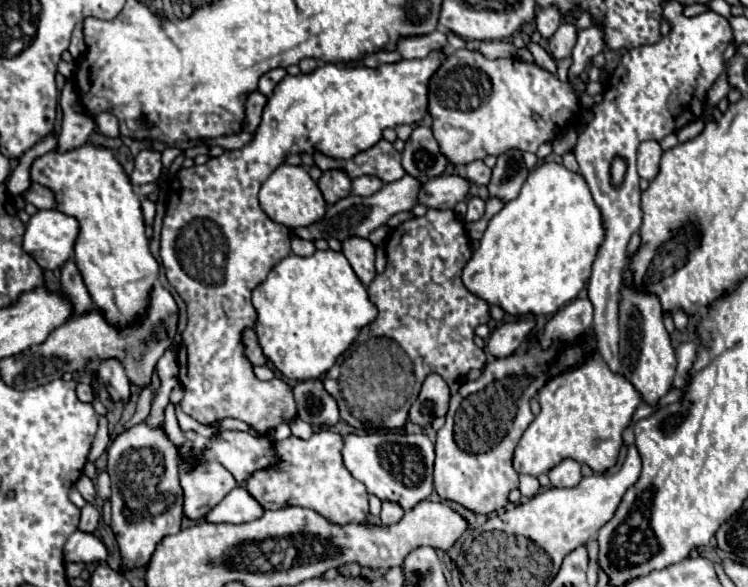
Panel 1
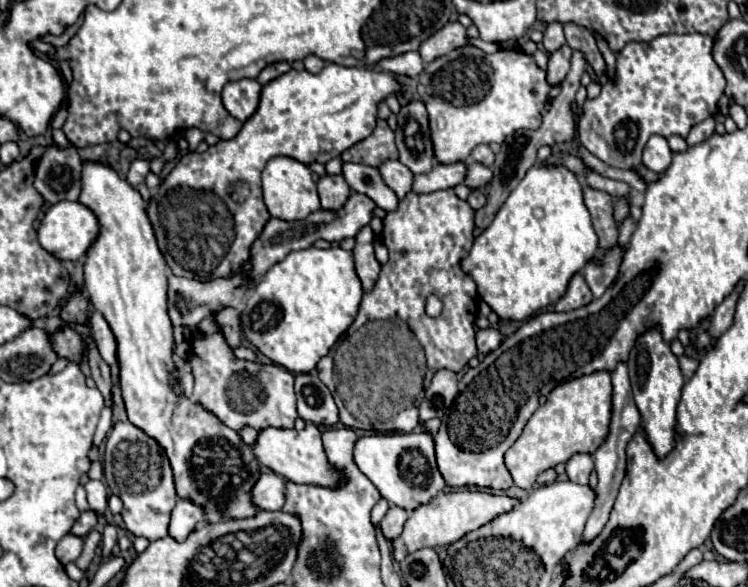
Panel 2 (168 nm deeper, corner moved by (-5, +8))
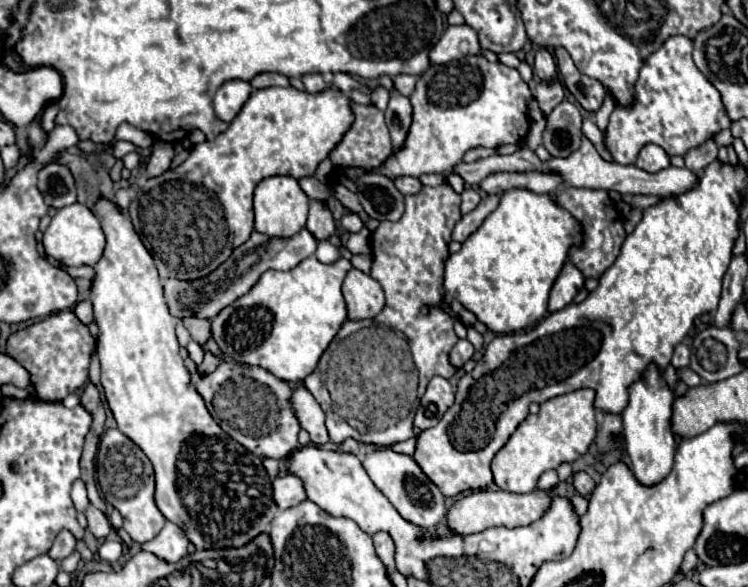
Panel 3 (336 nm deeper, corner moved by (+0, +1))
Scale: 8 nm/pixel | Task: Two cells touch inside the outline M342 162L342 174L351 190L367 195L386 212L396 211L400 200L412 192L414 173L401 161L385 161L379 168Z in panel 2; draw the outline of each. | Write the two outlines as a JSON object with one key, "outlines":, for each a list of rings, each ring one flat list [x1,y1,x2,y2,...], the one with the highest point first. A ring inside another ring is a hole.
{"outlines":[[[385,161,378,170,385,185,397,194,399,200,405,198,407,193,412,192,414,173,401,161]],[[342,162,343,177,352,191,367,195,375,202,376,207,380,207,386,212,397,210,400,200,397,194,385,185,378,168,360,163]]]}

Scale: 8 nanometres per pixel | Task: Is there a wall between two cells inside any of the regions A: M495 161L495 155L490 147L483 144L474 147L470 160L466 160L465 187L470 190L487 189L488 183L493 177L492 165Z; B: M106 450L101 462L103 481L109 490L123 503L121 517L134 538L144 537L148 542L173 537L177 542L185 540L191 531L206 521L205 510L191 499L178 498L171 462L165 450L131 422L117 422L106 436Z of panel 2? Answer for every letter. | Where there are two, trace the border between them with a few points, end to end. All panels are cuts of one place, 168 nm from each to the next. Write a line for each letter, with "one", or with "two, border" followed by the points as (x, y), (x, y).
A: two, border (470, 158), (481, 163), (491, 168)
B: two, border (178, 498), (170, 512), (169, 535)

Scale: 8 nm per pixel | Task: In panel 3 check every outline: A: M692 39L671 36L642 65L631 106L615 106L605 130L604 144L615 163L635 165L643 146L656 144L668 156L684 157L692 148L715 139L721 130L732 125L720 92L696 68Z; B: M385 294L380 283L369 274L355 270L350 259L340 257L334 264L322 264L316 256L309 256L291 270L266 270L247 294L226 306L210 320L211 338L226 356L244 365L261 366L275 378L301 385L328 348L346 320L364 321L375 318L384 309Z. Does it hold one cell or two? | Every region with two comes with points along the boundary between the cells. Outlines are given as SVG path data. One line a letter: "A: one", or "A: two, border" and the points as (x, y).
A: one
B: two, border (352, 266), (345, 274), (340, 289), (345, 303), (347, 319)

